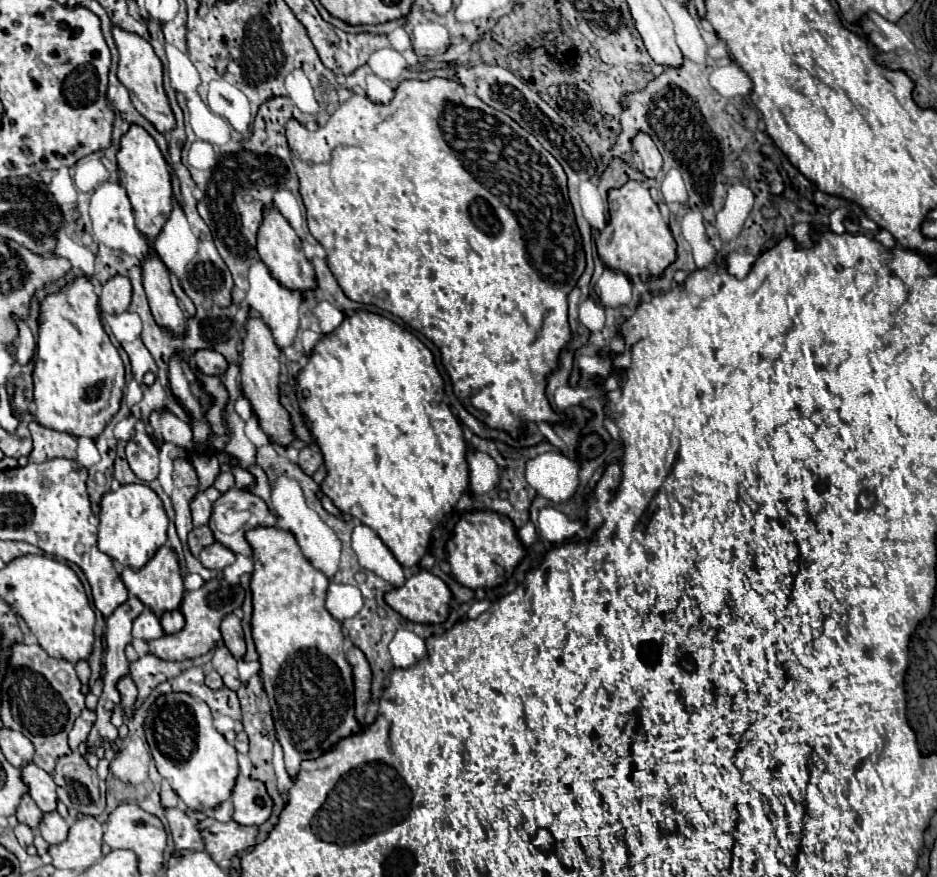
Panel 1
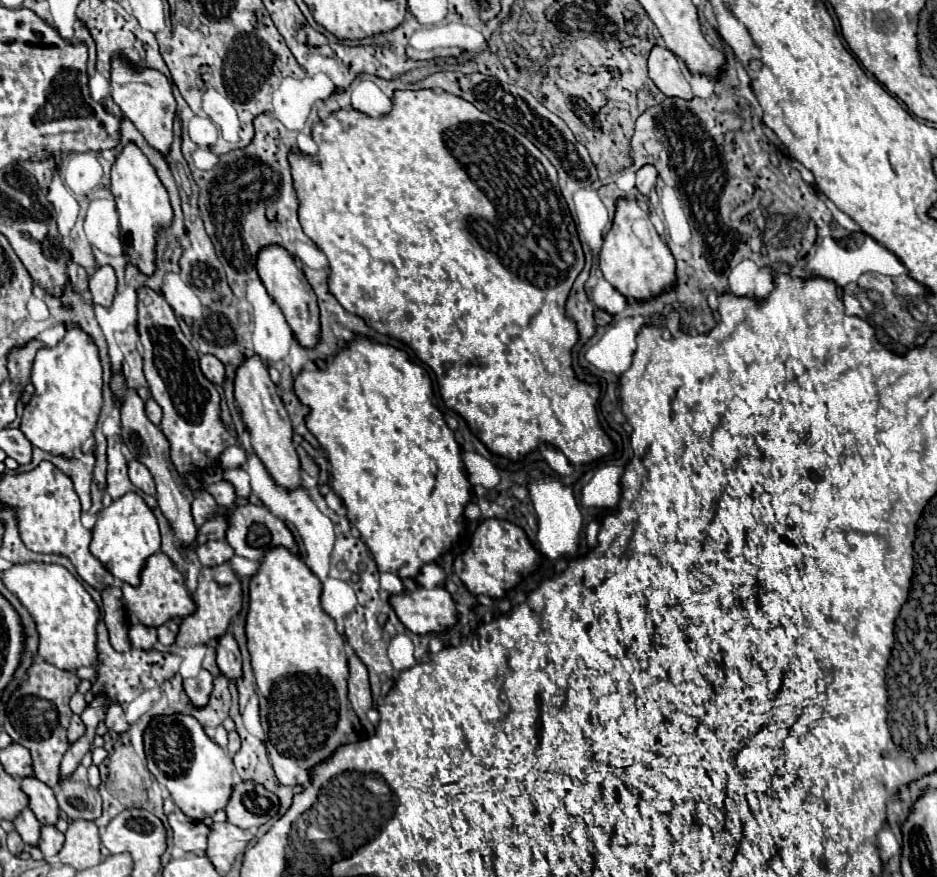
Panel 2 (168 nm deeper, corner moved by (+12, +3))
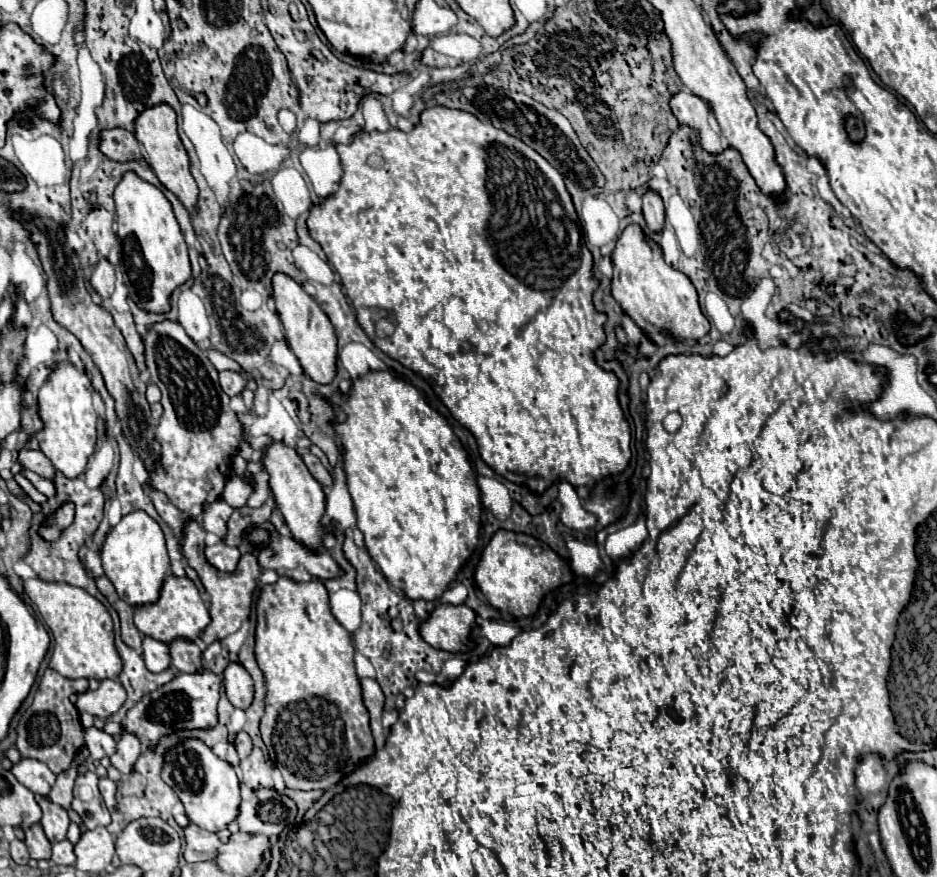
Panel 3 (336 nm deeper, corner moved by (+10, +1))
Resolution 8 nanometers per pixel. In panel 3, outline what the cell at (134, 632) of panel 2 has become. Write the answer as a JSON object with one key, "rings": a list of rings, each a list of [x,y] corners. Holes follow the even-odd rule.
{"rings":[[[146,637],[144,639],[144,661],[146,661],[146,667],[152,671],[152,673],[162,673],[170,667],[170,653],[168,653],[168,645],[160,643],[160,641],[154,641],[152,637]]]}

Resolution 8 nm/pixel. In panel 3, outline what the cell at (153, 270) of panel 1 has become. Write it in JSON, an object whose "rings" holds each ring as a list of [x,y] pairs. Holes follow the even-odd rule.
{"rings":[[[162,321],[150,327],[144,347],[148,371],[162,391],[160,403],[164,405],[154,433],[162,451],[154,469],[148,473],[148,483],[152,489],[162,491],[188,519],[200,519],[204,505],[222,497],[240,443],[240,421],[230,409],[230,397],[222,393],[218,371],[180,323]]]}

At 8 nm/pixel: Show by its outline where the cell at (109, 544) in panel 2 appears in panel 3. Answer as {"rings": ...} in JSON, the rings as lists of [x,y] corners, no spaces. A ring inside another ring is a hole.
{"rings":[[[138,511],[122,517],[122,521],[110,529],[100,553],[102,553],[104,575],[112,581],[122,601],[126,601],[132,607],[158,601],[162,583],[168,575],[170,559],[166,553],[164,533],[148,513]]]}

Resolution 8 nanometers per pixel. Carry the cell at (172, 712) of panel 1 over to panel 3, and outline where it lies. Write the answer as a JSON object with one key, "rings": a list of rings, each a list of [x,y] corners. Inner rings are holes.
{"rings":[[[186,739],[180,747],[172,749],[166,755],[162,779],[174,789],[178,799],[186,807],[186,815],[190,823],[206,829],[210,833],[218,833],[226,829],[240,813],[240,781],[236,777],[234,767],[228,761],[218,759],[212,749],[208,749],[198,739]]]}

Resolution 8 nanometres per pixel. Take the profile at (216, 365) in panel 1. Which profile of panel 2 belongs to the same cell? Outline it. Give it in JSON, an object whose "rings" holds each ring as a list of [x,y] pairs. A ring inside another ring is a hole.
{"rings":[[[202,355],[200,359],[200,369],[202,373],[216,385],[220,385],[224,381],[224,365],[220,363],[220,359],[216,359],[214,355]]]}

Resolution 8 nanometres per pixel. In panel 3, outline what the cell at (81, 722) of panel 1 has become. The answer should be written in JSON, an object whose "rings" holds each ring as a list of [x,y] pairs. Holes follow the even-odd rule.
{"rings":[[[90,727],[86,729],[86,749],[90,751],[92,761],[100,761],[102,757],[112,757],[116,753],[116,741],[108,733]]]}

